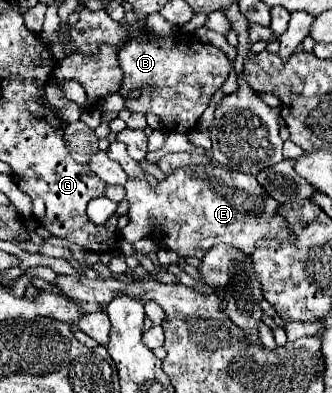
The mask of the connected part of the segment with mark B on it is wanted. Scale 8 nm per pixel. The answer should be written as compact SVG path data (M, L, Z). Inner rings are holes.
M142 31L138 39L128 39L122 51L118 51L118 63L124 71L118 93L124 97L126 109L158 115L168 133L190 133L208 107L210 97L226 81L234 61L218 47L202 43L190 33L182 33L182 37L158 37L150 31ZM136 89L140 97L132 97Z

